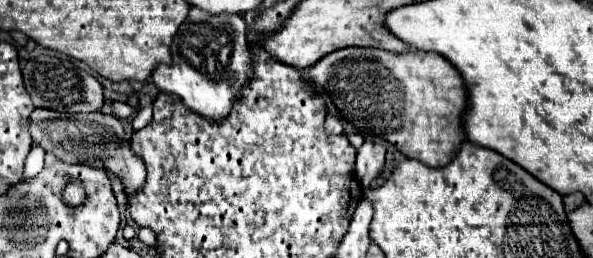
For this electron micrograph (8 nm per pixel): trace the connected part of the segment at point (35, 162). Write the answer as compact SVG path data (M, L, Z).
M33 142L31 152L29 152L29 156L27 156L27 162L25 162L23 178L33 178L35 174L41 172L41 168L43 168L43 156L45 156L45 150L41 150L41 146L37 146L37 144Z

